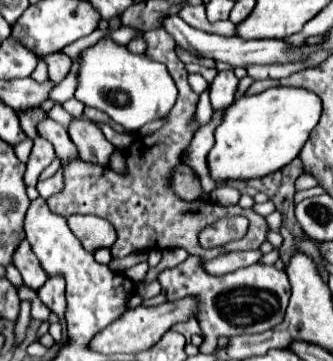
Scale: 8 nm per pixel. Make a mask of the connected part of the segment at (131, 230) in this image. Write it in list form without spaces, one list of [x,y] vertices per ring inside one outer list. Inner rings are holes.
[[[162,28],[148,30],[142,34],[142,38],[146,40],[146,56],[156,62],[162,62],[178,86],[178,100],[174,108],[170,110],[170,114],[166,116],[168,122],[158,132],[146,138],[138,138],[128,148],[126,152],[128,174],[126,176],[116,174],[96,164],[88,164],[84,160],[74,160],[66,164],[62,168],[64,188],[46,200],[48,208],[64,218],[72,214],[94,214],[94,216],[106,218],[118,234],[116,242],[112,244],[114,258],[124,258],[132,252],[152,250],[152,248],[162,248],[162,250],[184,248],[188,254],[196,254],[206,260],[218,254],[230,252],[230,250],[258,250],[266,242],[266,236],[270,230],[264,216],[256,214],[254,210],[244,210],[240,206],[220,206],[214,202],[208,204],[200,200],[184,202],[176,198],[172,190],[168,190],[168,174],[172,172],[172,166],[176,166],[176,162],[182,160],[182,152],[188,148],[194,136],[194,130],[196,130],[196,126],[192,124],[192,116],[198,104],[198,94],[188,84],[188,70],[176,56],[176,44],[172,42],[172,38],[168,38],[168,34],[164,34]],[[236,214],[242,214],[250,220],[248,234],[240,242],[230,242],[228,246],[220,250],[204,250],[198,240],[200,232],[206,226],[214,224],[216,220],[226,218],[226,216],[236,216]]]

